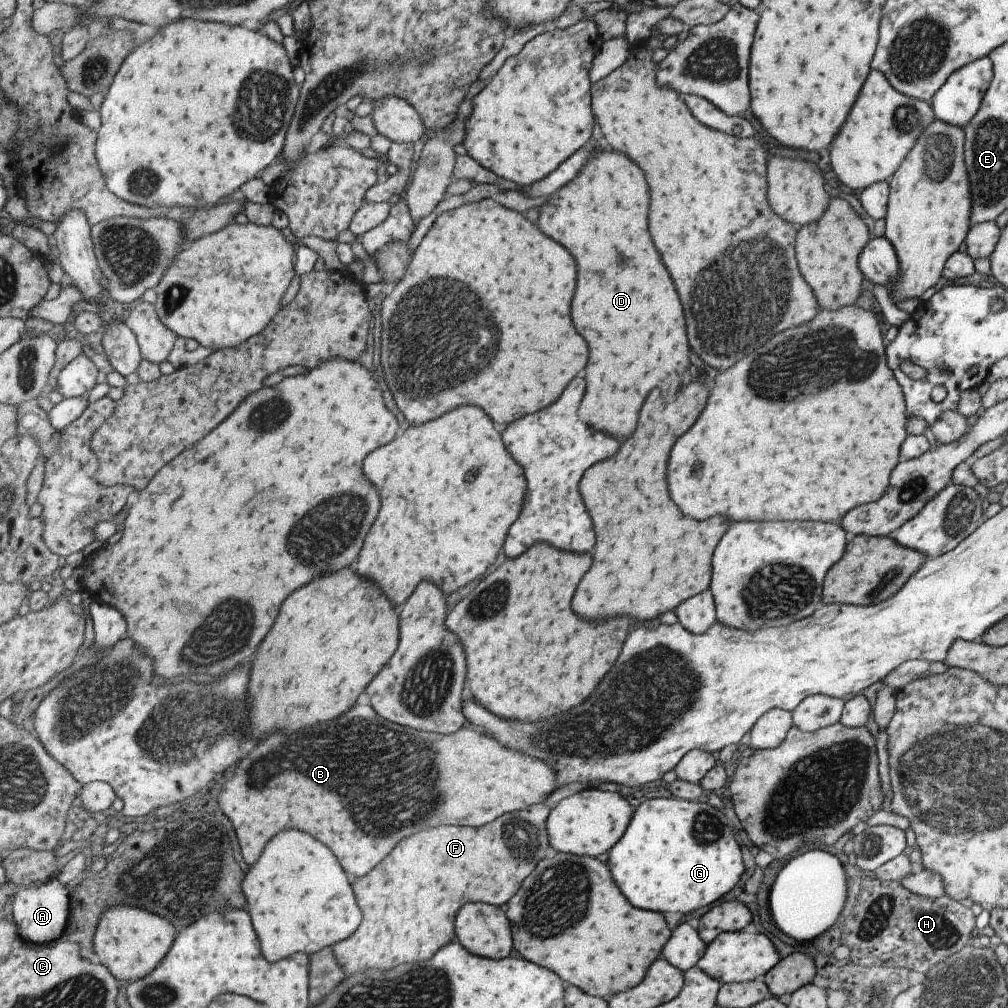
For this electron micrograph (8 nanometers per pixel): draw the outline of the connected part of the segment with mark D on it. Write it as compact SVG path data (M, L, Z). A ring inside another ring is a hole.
M597 150L575 176L575 180L563 186L563 190L553 200L541 206L539 218L541 230L545 230L545 234L563 246L569 246L579 264L579 286L577 298L573 300L573 320L591 346L587 378L589 382L597 382L597 388L591 392L587 390L581 416L591 426L623 438L629 438L629 432L633 432L637 412L645 396L657 388L665 376L669 376L669 380L673 376L681 378L689 366L681 304L671 278L647 234L647 200L649 196L643 174L627 158L627 154L615 150Z

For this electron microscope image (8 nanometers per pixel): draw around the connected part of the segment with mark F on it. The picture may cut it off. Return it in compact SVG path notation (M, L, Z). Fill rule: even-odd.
M537 803L521 814L505 814L497 822L483 828L465 826L437 826L433 830L421 830L393 850L381 866L369 874L369 878L357 878L353 888L357 890L357 900L365 910L365 922L353 938L347 938L337 946L337 960L351 972L367 968L391 970L407 962L425 962L455 938L455 916L459 908L467 902L489 902L495 906L507 904L519 890L523 880L544 860L552 846L548 833L548 818L553 807Z

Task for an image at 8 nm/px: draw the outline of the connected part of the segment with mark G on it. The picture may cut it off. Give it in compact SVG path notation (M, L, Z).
M673 796L669 799L654 798L637 803L632 822L624 837L611 850L607 863L631 906L659 914L689 914L717 902L739 882L741 872L745 870L741 864L739 846L733 838L733 827L724 810L709 805L705 800L686 801Z

